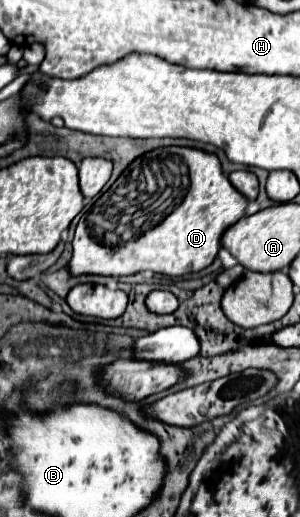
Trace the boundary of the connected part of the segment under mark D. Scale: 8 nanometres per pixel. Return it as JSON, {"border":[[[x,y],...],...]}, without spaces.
{"border":[[[168,146],[168,148],[158,148],[148,152],[146,156],[136,158],[122,174],[120,178],[110,186],[110,190],[106,190],[92,206],[88,212],[82,214],[78,226],[76,226],[76,236],[72,240],[72,260],[68,262],[68,272],[70,276],[84,276],[84,274],[96,274],[96,276],[128,276],[128,274],[136,274],[136,272],[144,272],[144,270],[152,270],[156,274],[166,274],[166,276],[186,276],[192,272],[200,272],[204,268],[208,268],[214,258],[218,256],[220,250],[220,238],[226,232],[226,228],[230,228],[232,224],[236,224],[240,218],[246,216],[246,208],[248,208],[248,200],[230,184],[230,180],[224,176],[220,162],[214,154],[206,154],[202,150],[196,148],[182,148],[182,146]]]}

